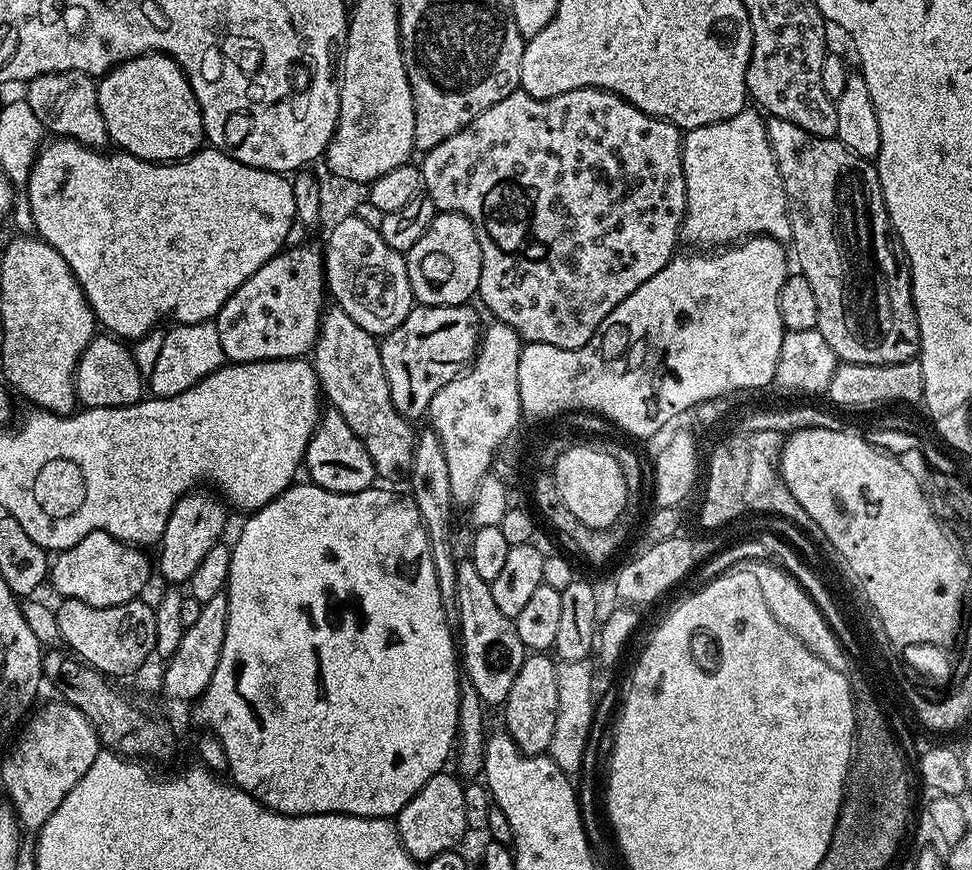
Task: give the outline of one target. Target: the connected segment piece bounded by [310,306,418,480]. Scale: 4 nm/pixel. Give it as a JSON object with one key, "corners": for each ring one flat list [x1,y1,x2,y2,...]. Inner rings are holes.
{"corners":[[332,306,321,315,320,333,316,339,316,346,310,353,310,363,316,372,316,377,320,382,322,396,328,400,333,409,346,418,346,426,358,434,362,446,366,446,366,454,374,462,374,470,377,477,388,480,396,480,407,477,410,466,414,462,414,446,418,435,413,421,404,417,397,410,390,396,390,386,386,378,386,370,382,366,382,354,377,337,362,329,353,318,344,313,339,307]]}

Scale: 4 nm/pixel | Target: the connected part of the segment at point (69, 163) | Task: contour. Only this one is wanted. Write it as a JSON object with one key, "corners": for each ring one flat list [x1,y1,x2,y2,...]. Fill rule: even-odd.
{"corners":[[49,139,36,153,36,160,29,172,27,188,35,235,50,246,54,246,54,250,58,250,58,254,66,258,66,266,70,266,78,286,84,292,88,305,96,316,97,325,121,341,135,342,160,326,163,320,172,320,168,322,173,325,197,324,203,320,212,320,234,294,234,290,238,290,238,286,242,286,246,278,255,274,269,258,275,256,289,243,287,240,292,232,292,224,297,223,294,190,291,179,285,178,281,173,246,166,211,146,201,147,199,152,195,152,187,160,175,162,139,160,137,156,131,156,123,150,108,151,86,148,77,140]]}

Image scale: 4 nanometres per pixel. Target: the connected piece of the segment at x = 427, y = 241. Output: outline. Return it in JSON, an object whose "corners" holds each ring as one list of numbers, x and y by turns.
{"corners":[[437,212,426,234,406,254,408,277,415,299,421,305,468,304,477,295,482,270,480,243,474,226,457,212]]}

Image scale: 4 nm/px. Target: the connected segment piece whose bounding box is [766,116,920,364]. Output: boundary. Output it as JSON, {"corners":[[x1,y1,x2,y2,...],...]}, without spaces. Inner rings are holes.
{"corners":[[768,116,766,123,768,141,772,143,772,153,778,162,778,170,788,199,788,217,792,223,790,248,793,248,791,251,794,253,795,263,796,260,800,263,799,275,804,276,806,282,810,282,810,287,814,289,814,299,818,302,818,322,815,329,822,334,823,338,826,338,837,361,846,364,897,364,917,359,920,350,920,335,916,311,912,305,912,270,908,266,908,255,905,254,904,247,900,245,900,240,892,229,875,163,871,159,854,154,854,150,850,150,840,140,830,136,815,136,794,126,794,122,786,122,777,116]]}

